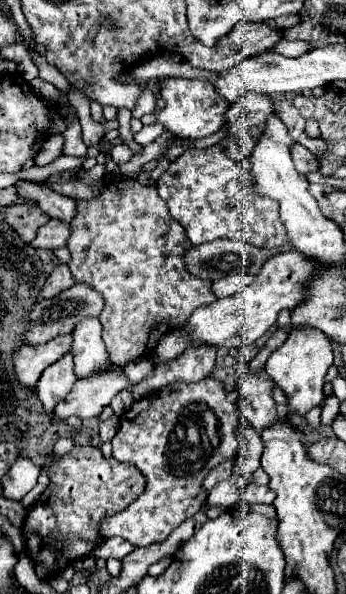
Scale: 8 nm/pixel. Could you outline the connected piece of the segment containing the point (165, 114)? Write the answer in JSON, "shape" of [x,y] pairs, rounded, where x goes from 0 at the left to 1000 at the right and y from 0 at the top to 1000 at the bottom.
{"shape":[[[520,130],[480,133],[480,140],[462,153],[462,163],[474,167],[474,184],[457,187],[451,197],[509,231],[584,234],[584,231],[601,231],[601,227],[636,221],[653,210],[647,194],[653,194],[665,173],[653,173],[647,167],[630,167],[630,157],[618,153],[618,146],[607,146],[607,140],[595,140],[584,133],[520,133]]]}

